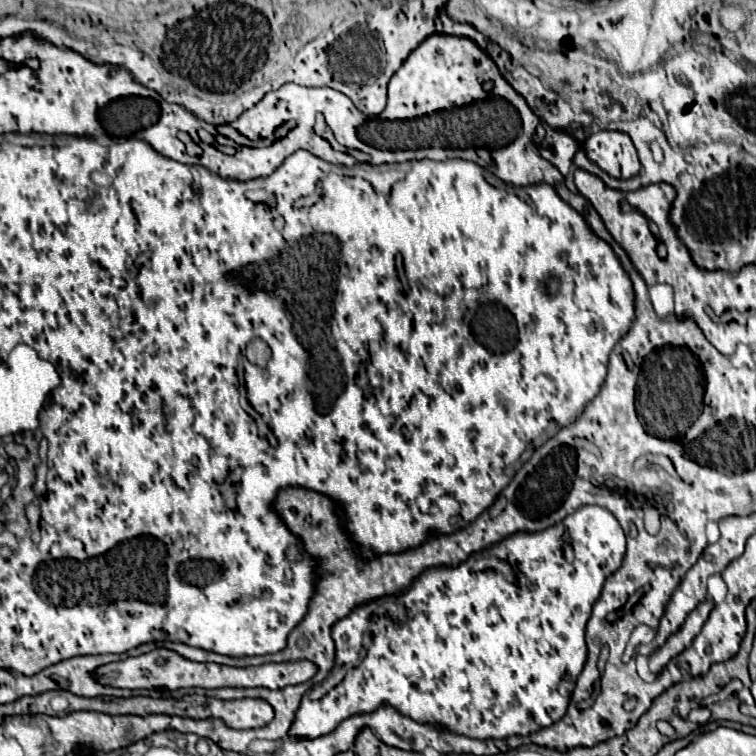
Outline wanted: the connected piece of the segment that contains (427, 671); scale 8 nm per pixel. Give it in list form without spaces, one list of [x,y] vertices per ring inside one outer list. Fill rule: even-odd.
[[[582,506],[578,508],[574,514],[570,514],[562,524],[540,532],[540,542],[538,542],[538,568],[526,568],[526,566],[518,566],[516,572],[516,584],[508,582],[500,572],[496,570],[476,570],[476,558],[464,562],[458,568],[438,568],[438,570],[426,570],[426,574],[422,574],[420,578],[416,578],[416,582],[410,586],[410,590],[402,596],[394,596],[394,598],[380,598],[378,602],[370,602],[366,606],[360,606],[358,610],[354,610],[354,614],[350,614],[348,618],[336,622],[332,626],[332,638],[336,644],[336,662],[330,670],[328,678],[324,682],[320,682],[318,686],[312,686],[304,698],[302,704],[298,708],[298,718],[294,720],[294,726],[290,728],[290,734],[294,736],[304,736],[304,738],[318,738],[322,734],[328,734],[330,730],[334,730],[344,718],[352,716],[352,714],[360,714],[360,712],[372,712],[382,704],[390,704],[394,708],[398,708],[402,714],[410,716],[416,722],[428,722],[428,724],[438,724],[446,730],[470,736],[470,738],[506,738],[512,734],[518,736],[526,736],[526,734],[534,734],[554,722],[558,722],[564,714],[566,714],[566,706],[570,702],[570,694],[574,690],[576,678],[584,668],[586,662],[586,642],[584,642],[584,630],[586,630],[586,622],[590,618],[590,610],[594,606],[594,602],[598,600],[602,586],[606,582],[606,578],[616,572],[624,560],[624,552],[626,552],[626,536],[618,524],[618,520],[614,518],[612,512],[608,512],[606,508],[600,506]],[[564,532],[570,534],[572,540],[572,548],[574,548],[574,562],[568,562],[564,558]]]

